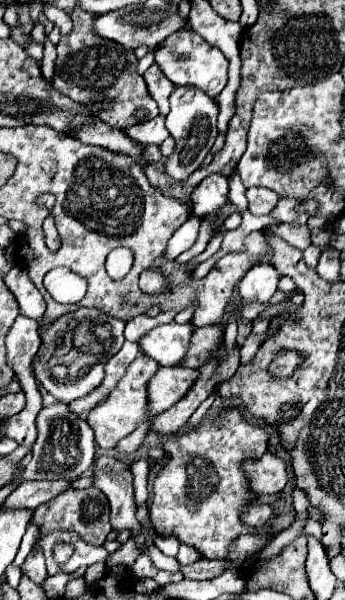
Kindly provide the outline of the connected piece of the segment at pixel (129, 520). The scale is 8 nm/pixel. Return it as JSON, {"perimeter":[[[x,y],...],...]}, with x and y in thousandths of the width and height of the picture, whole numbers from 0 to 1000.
{"perimeter":[[[278,758],[267,798],[272,798],[272,812],[313,828],[325,852],[319,855],[325,878],[336,885],[383,882],[394,895],[406,888],[406,872],[394,865],[383,788],[371,775],[313,758]]]}

